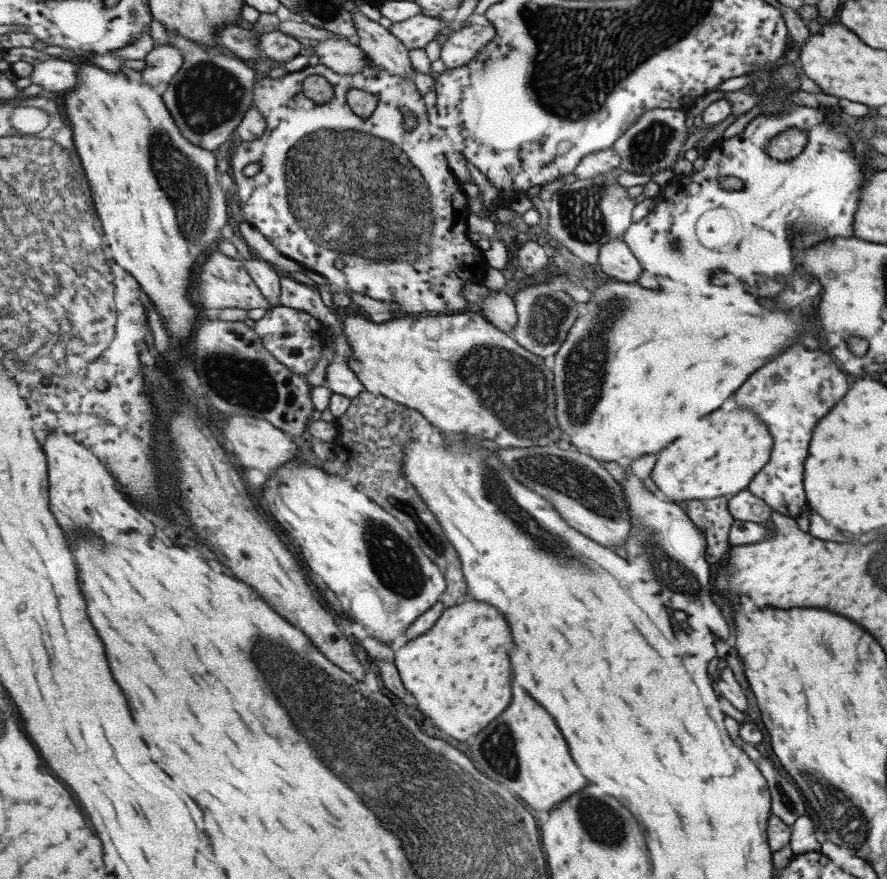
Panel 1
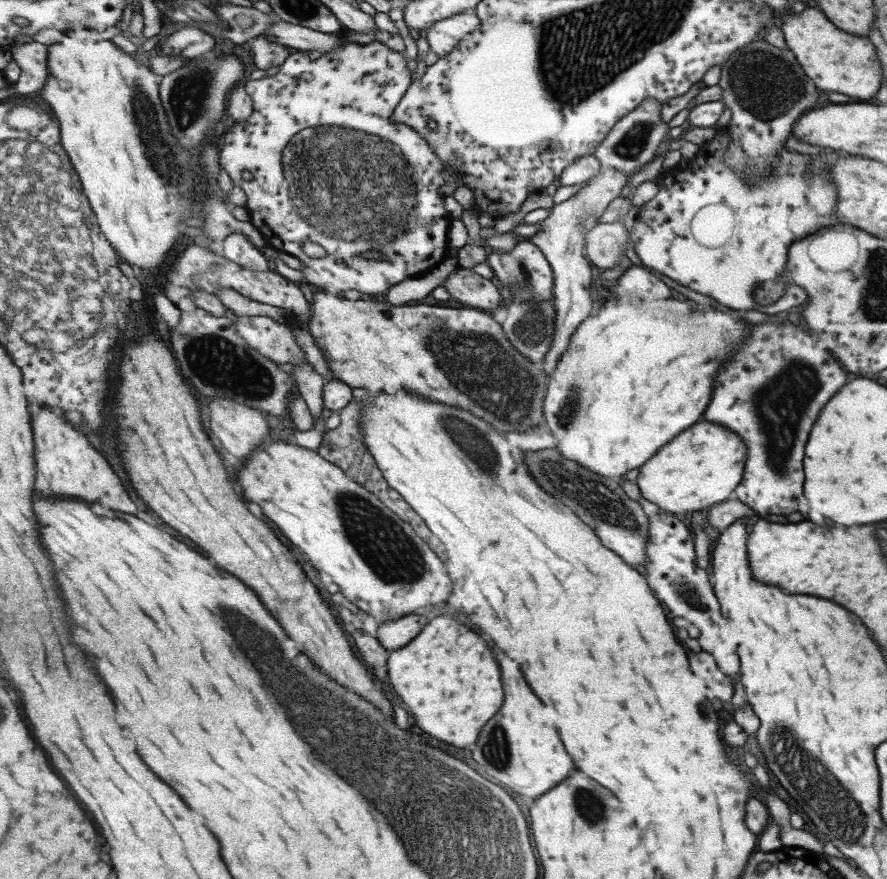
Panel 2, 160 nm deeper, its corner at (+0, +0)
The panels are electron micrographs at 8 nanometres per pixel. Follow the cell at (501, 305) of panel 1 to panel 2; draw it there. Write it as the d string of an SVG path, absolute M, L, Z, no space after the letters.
M457 266L443 286L456 300L483 311L495 310L503 302L501 290L491 279L479 276L471 267Z

